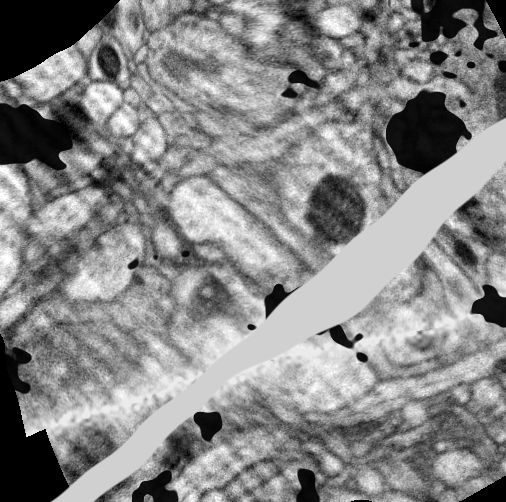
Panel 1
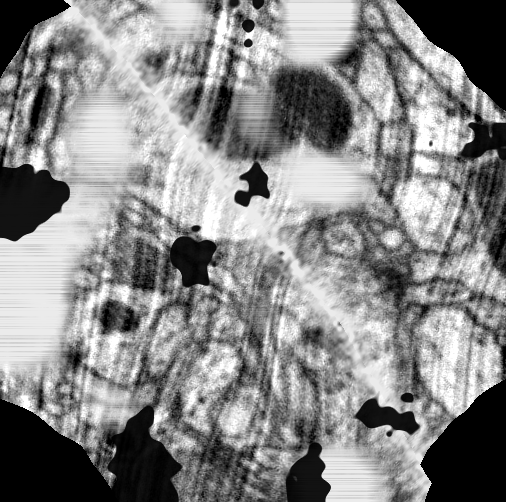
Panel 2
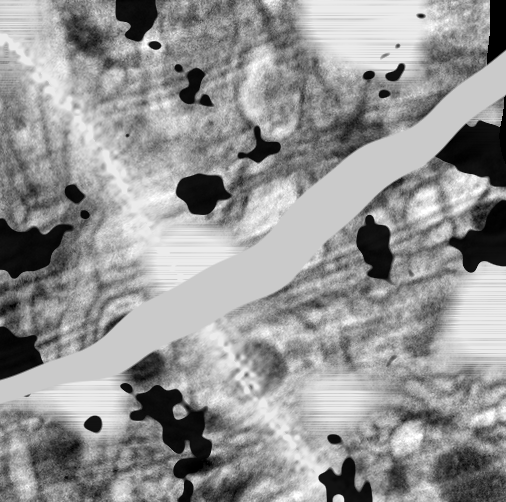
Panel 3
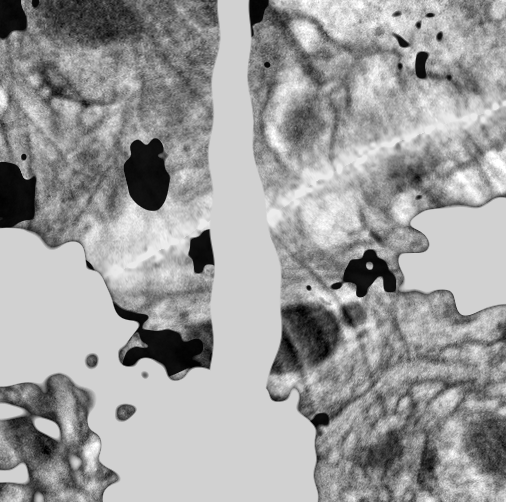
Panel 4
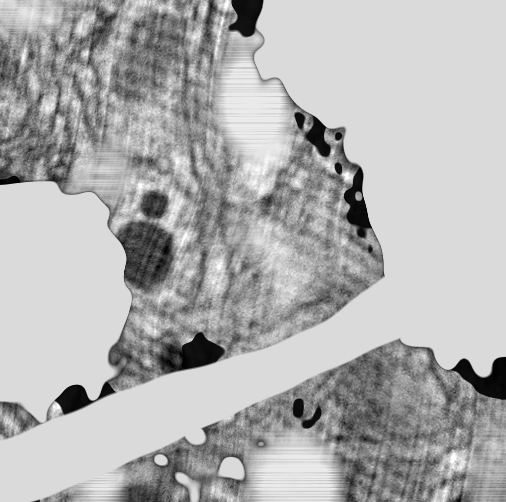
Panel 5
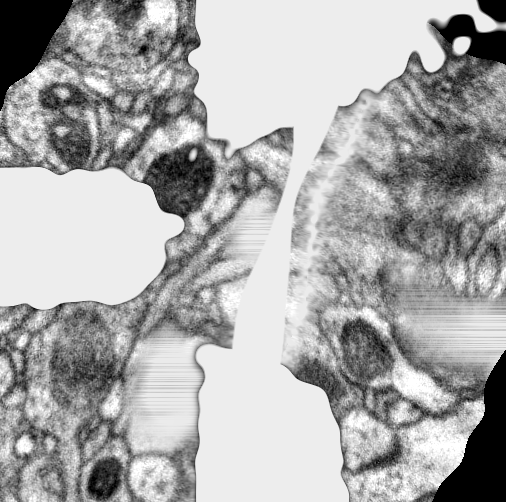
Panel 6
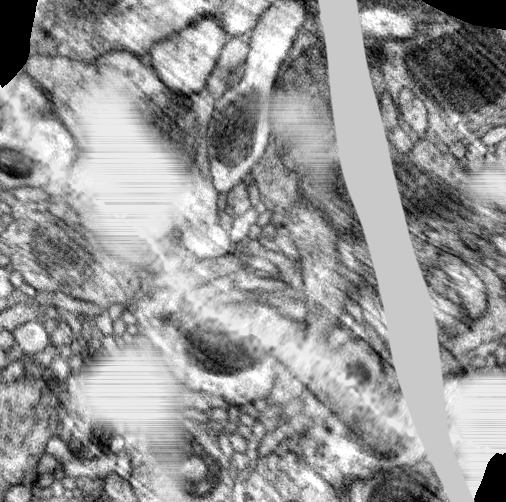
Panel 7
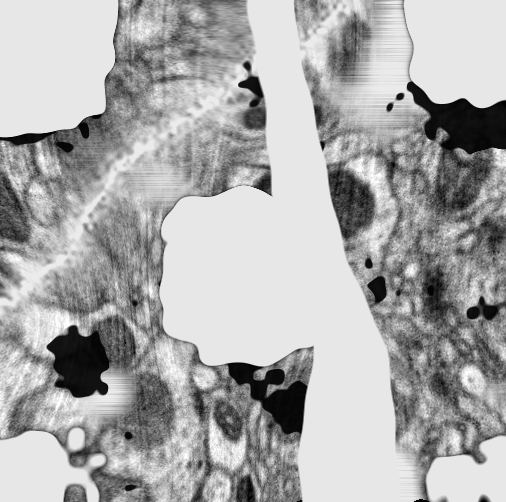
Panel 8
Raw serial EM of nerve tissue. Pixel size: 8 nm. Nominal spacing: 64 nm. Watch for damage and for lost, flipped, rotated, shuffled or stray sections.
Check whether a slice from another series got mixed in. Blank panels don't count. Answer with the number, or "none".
2

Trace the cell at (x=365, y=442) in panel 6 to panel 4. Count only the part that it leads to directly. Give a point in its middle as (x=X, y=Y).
(x=374, y=85)

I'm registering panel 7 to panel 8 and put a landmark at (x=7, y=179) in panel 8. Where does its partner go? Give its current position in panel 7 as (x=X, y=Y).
(x=443, y=111)

